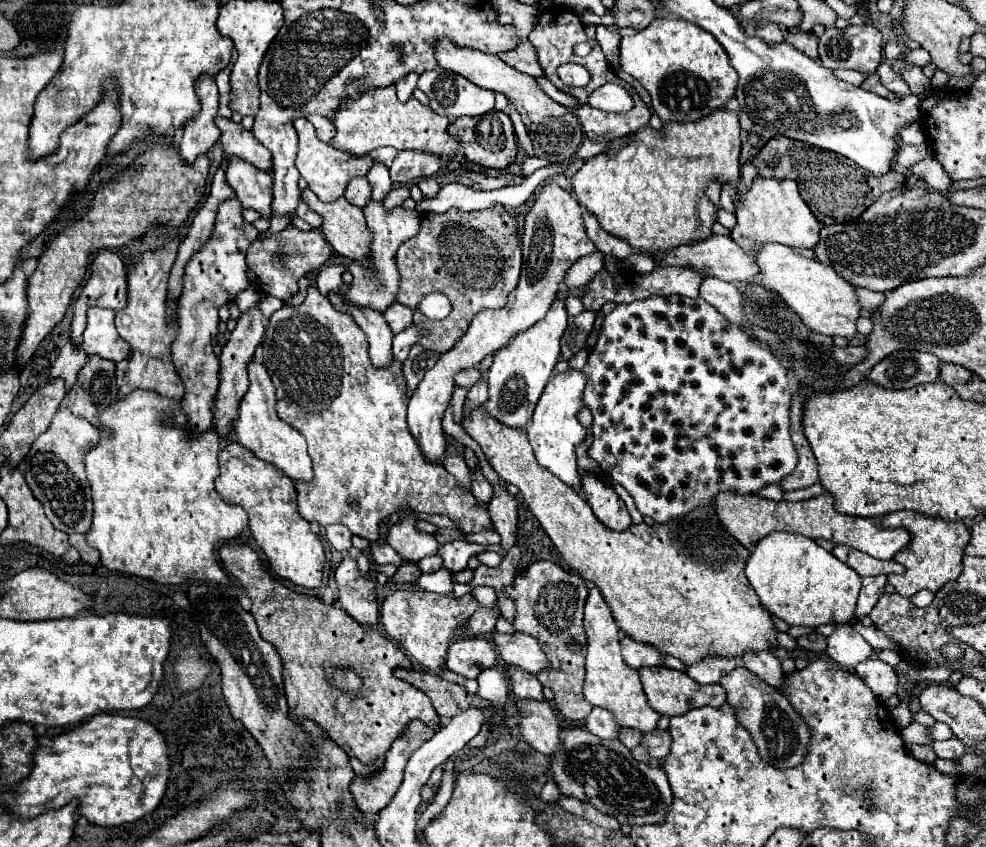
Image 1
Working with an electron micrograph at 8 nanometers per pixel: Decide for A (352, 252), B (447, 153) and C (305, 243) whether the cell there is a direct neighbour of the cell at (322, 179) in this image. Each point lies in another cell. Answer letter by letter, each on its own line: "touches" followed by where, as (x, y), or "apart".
A: touches (321, 199)
B: touches (337, 148)
C: apart

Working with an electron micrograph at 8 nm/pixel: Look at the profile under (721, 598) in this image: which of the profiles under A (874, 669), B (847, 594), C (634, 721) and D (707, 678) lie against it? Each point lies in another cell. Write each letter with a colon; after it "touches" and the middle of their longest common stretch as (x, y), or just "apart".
A: apart
B: touches (753, 587)
C: touches (607, 604)
D: touches (713, 655)

